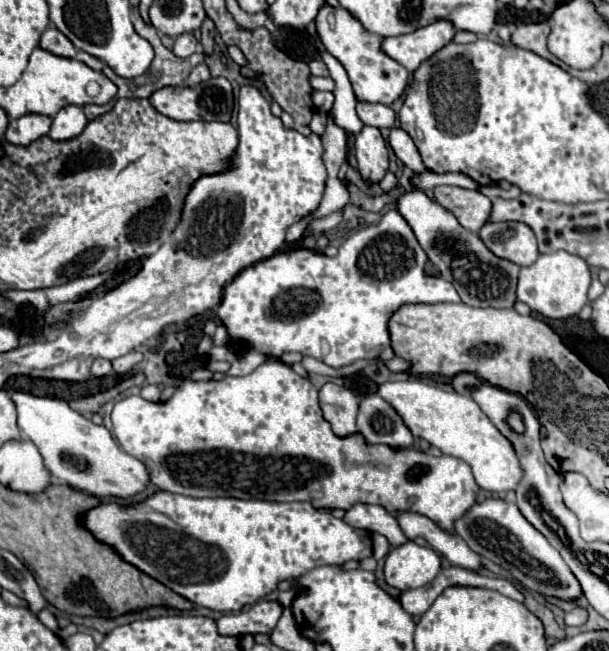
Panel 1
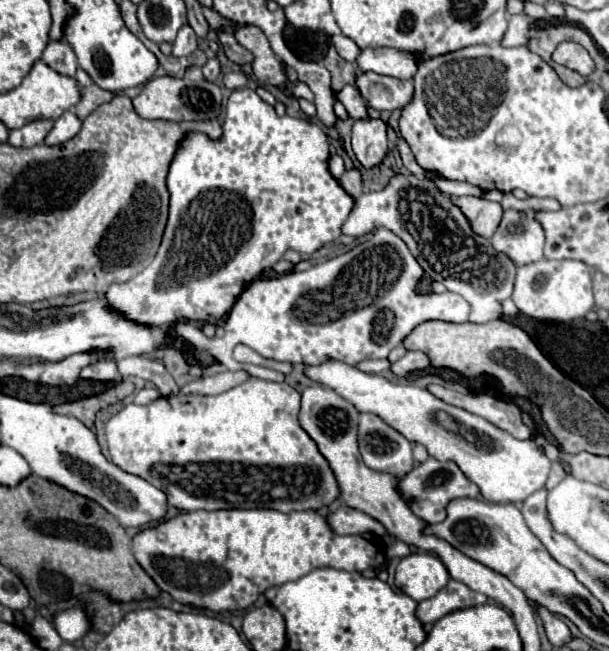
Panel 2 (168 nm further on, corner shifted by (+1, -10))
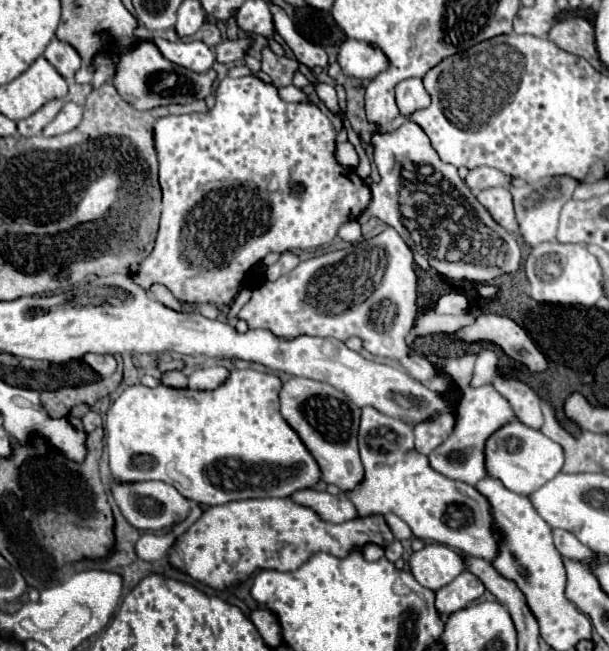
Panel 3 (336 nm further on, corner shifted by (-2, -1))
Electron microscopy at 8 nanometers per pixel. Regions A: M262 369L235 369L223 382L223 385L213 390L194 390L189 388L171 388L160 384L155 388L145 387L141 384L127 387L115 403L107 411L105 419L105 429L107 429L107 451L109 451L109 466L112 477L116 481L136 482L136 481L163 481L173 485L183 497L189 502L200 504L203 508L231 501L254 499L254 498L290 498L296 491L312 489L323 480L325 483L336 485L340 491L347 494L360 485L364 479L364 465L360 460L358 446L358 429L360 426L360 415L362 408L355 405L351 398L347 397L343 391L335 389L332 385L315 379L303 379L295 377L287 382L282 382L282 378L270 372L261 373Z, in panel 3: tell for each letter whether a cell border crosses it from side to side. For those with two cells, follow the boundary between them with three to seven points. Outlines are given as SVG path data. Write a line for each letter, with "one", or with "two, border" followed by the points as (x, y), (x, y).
A: two, border (283, 382), (278, 393), (279, 412), (314, 458), (320, 468), (322, 479)

